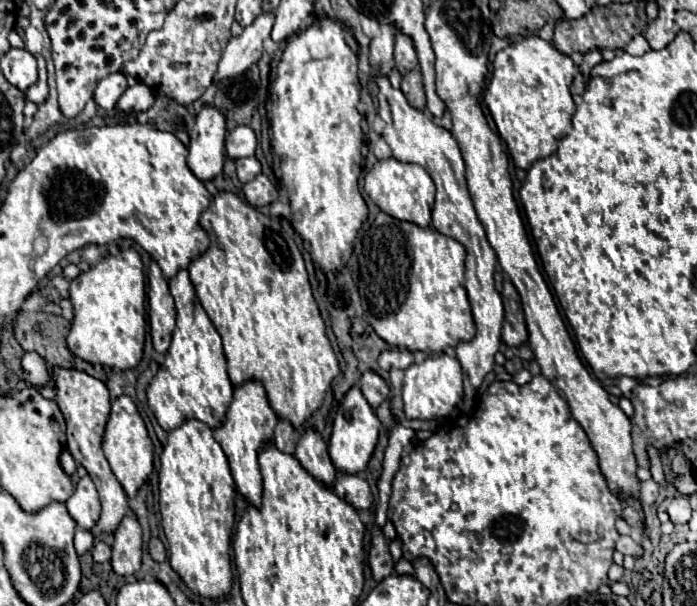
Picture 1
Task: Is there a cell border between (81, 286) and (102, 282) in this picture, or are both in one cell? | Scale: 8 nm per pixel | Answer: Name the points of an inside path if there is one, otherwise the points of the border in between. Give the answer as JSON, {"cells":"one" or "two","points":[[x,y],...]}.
{"cells":"one","points":[[94,289]]}

